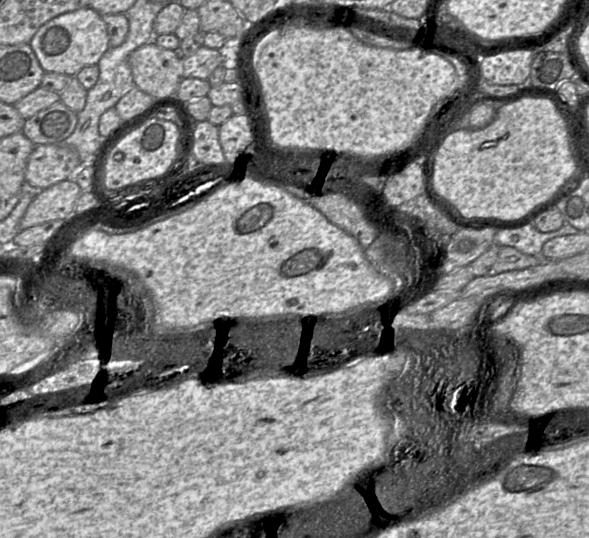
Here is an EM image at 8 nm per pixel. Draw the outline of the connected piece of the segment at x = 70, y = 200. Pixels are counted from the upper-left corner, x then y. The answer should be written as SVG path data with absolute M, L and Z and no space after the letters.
M73 178L44 189L29 204L19 222L19 232L46 222L66 219L72 215L81 193Z

